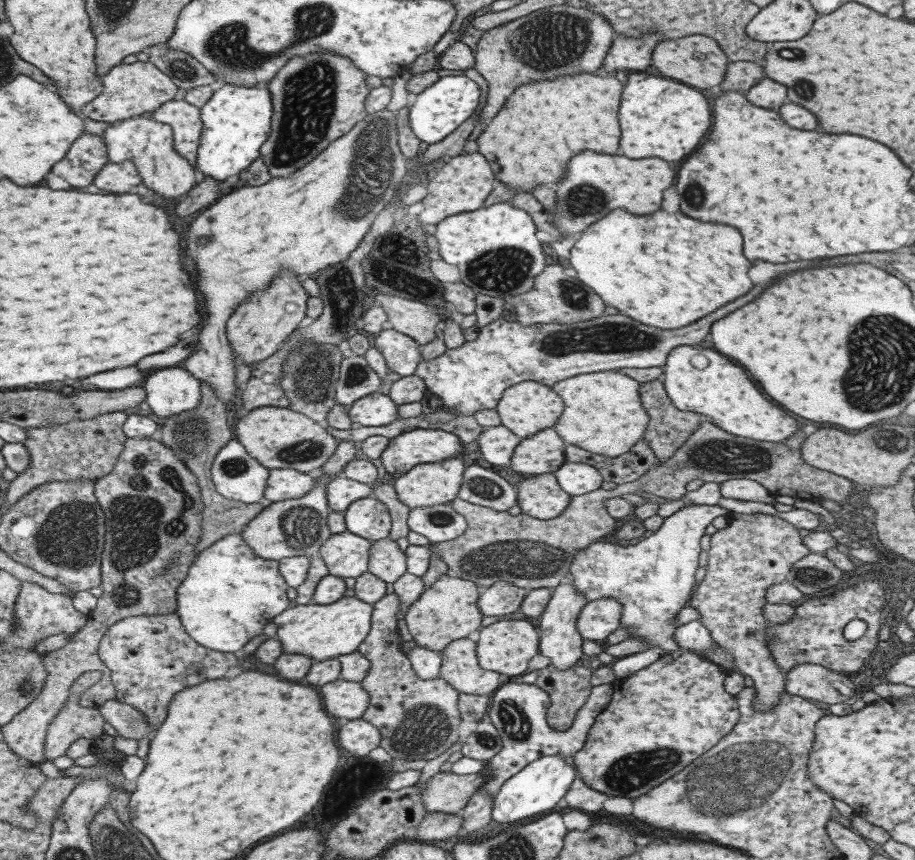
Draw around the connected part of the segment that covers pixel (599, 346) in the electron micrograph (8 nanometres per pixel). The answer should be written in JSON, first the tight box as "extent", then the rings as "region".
{"extent":[413,298,737,416],"region":[[[737,298],[689,326],[669,330],[647,326],[621,314],[605,313],[571,324],[521,326],[519,322],[511,321],[504,311],[491,324],[479,328],[474,340],[464,341],[457,348],[446,348],[443,354],[431,360],[421,359],[413,375],[423,380],[425,392],[437,397],[445,409],[454,414],[473,416],[477,410],[495,408],[501,393],[521,381],[551,386],[578,374],[616,368],[662,368],[671,349],[679,345],[699,346],[711,322],[729,314],[735,306]]]}

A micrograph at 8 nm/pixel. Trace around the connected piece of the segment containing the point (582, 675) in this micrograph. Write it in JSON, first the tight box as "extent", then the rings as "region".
{"extent":[535,665,592,731],"region":[[[550,665],[536,671],[535,685],[542,689],[549,698],[546,721],[549,728],[565,731],[573,723],[576,712],[589,697],[592,685],[592,669],[571,666],[557,670]]]}

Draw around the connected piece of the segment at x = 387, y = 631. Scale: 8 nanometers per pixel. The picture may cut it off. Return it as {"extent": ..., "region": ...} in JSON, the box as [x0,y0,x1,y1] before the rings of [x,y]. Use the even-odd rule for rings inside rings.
{"extent":[356,593,459,761],"region":[[[393,593],[384,595],[372,606],[369,631],[356,649],[369,662],[367,674],[360,683],[369,698],[361,719],[379,730],[378,746],[392,760],[429,761],[437,758],[453,746],[459,736],[458,693],[440,677],[420,680],[410,661],[401,653],[402,640],[395,619],[399,609],[397,596]]]}

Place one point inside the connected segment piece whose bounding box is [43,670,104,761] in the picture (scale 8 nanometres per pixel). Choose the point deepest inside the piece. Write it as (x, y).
(72, 722)

